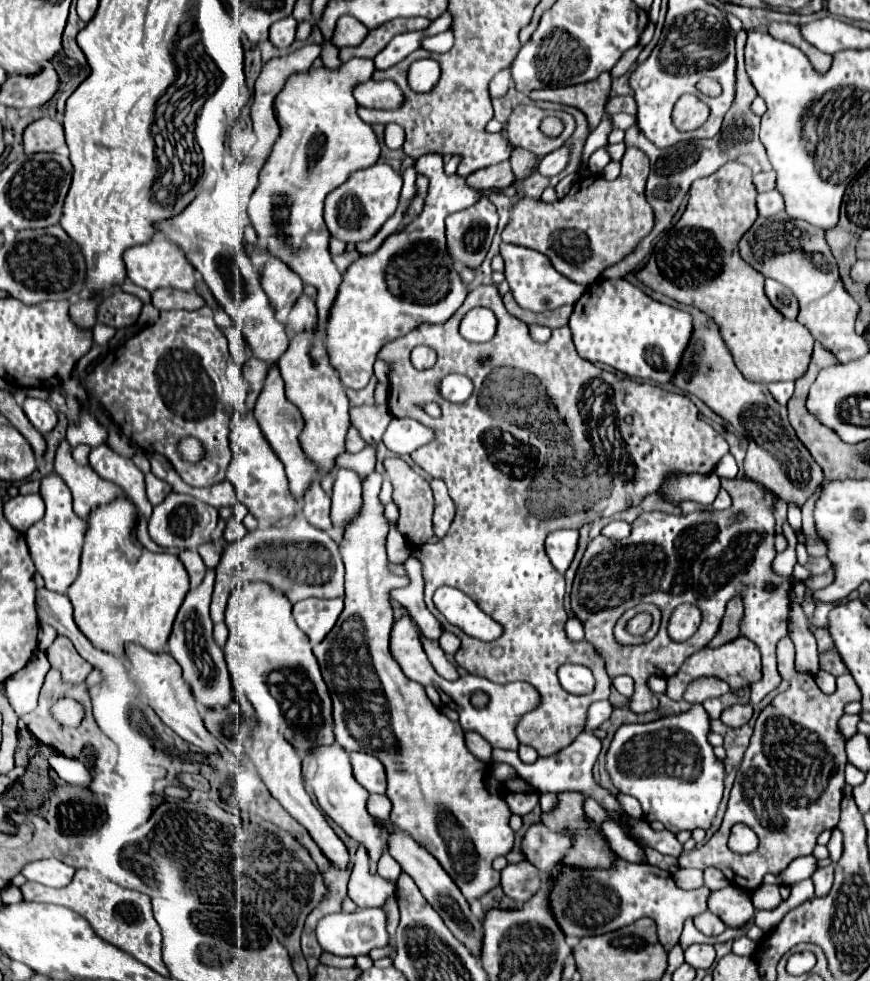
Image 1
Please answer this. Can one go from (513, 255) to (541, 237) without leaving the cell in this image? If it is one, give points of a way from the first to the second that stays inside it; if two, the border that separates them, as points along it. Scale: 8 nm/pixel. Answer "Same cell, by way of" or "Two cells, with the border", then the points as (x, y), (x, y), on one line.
Two cells, with the border (503, 242), (540, 251), (540, 253), (543, 253), (550, 259), (552, 265), (562, 275), (565, 275), (570, 281), (585, 285), (587, 288)

